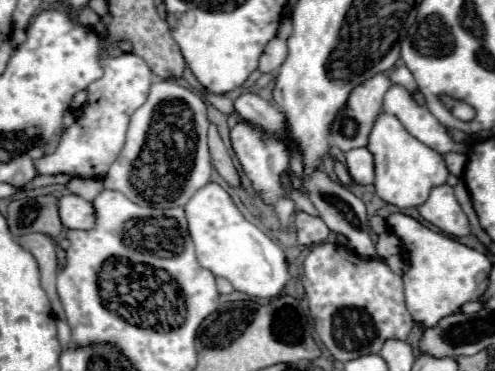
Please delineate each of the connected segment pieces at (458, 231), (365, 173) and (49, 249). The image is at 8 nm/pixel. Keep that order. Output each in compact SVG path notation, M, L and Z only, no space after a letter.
M439 185L433 187L429 193L429 199L419 207L419 213L423 219L439 227L443 233L453 237L467 237L471 233L469 219L465 217L463 209L459 207L453 187L451 185Z
M361 147L361 149L353 149L347 153L347 169L349 175L355 183L359 185L371 185L373 183L373 155L369 153L369 149Z
M41 233L23 235L17 241L37 259L39 271L41 271L41 287L49 295L55 315L59 319L65 319L65 311L61 307L61 301L57 299L57 289L55 289L55 277L57 277L57 255L55 255L55 245L53 245L55 241Z

